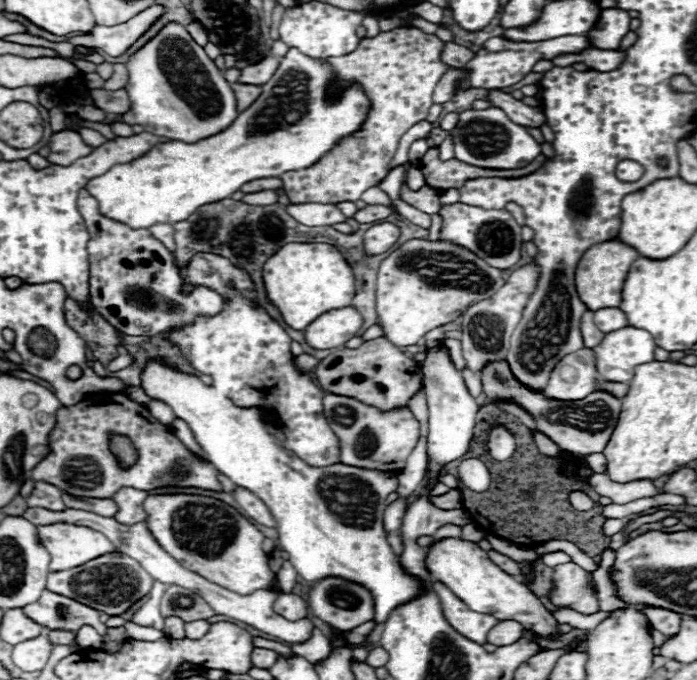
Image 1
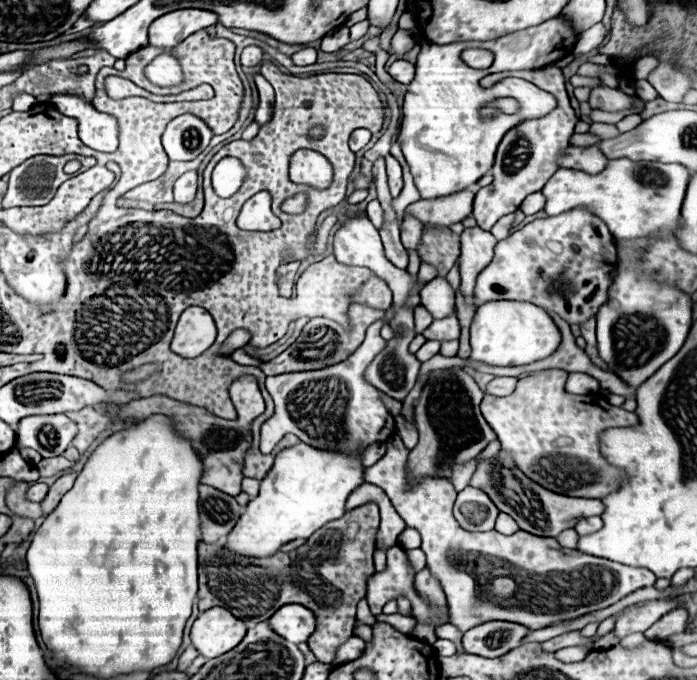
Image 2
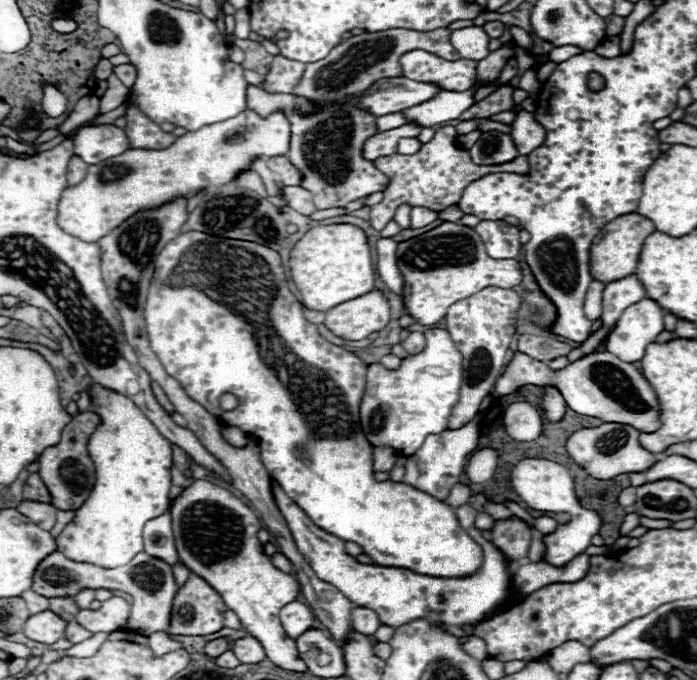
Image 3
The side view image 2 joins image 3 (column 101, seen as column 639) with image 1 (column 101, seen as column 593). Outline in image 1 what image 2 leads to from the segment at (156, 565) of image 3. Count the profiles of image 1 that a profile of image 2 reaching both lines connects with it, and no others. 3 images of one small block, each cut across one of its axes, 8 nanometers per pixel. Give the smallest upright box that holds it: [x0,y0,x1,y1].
[46,552,152,616]

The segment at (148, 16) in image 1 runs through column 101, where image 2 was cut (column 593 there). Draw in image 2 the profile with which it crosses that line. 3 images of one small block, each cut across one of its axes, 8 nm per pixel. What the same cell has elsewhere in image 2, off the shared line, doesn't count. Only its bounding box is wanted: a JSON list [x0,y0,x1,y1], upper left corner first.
[572,24,606,54]

